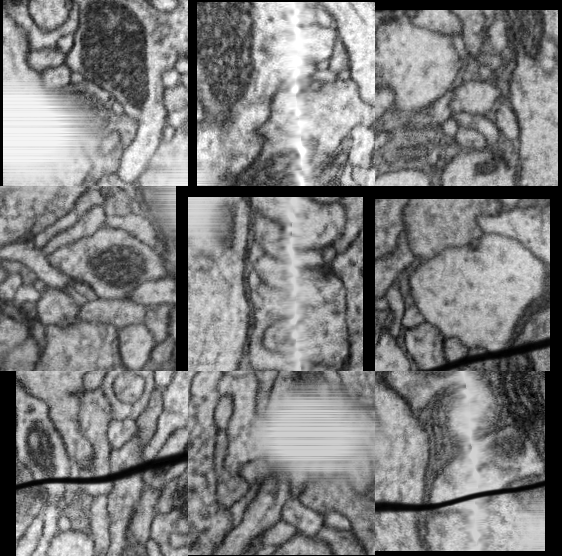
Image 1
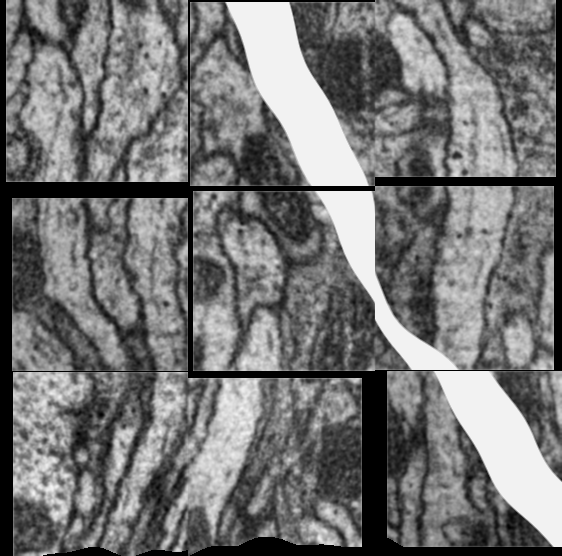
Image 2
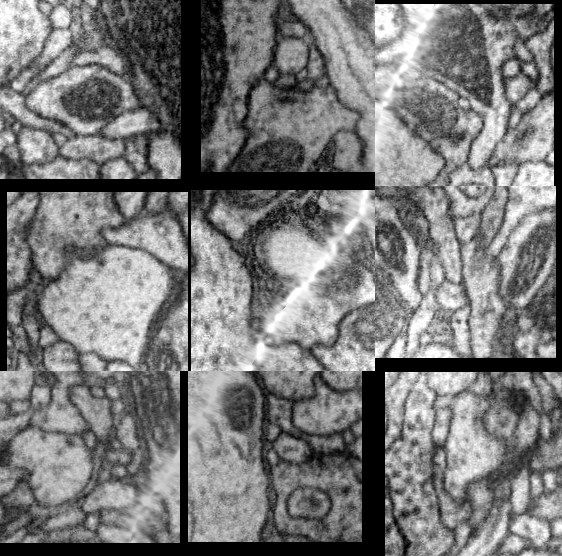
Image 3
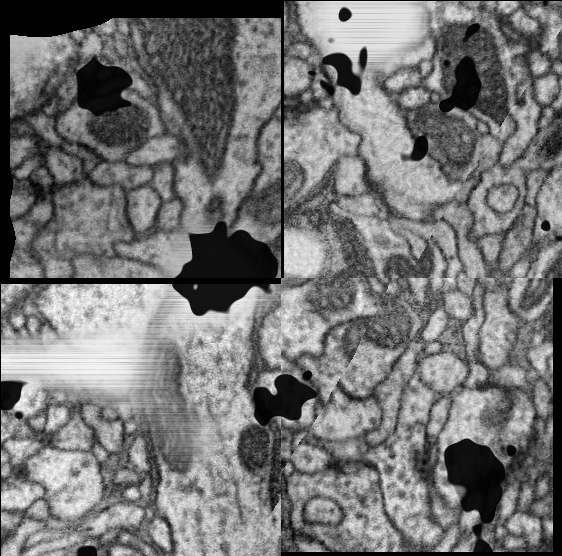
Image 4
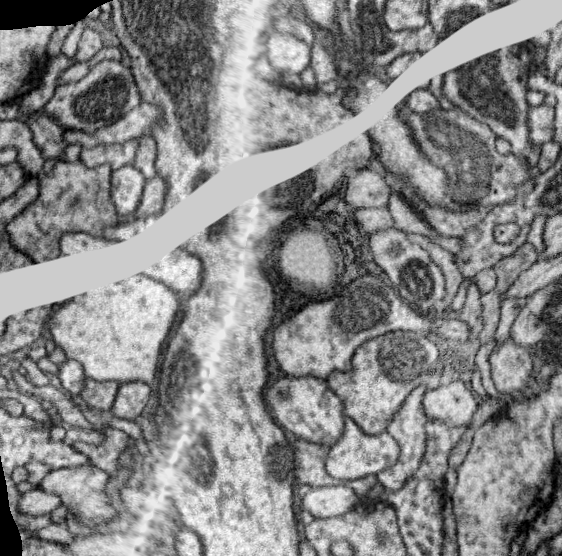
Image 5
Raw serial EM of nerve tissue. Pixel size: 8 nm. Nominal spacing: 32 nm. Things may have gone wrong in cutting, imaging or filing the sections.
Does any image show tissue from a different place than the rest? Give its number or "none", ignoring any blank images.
2

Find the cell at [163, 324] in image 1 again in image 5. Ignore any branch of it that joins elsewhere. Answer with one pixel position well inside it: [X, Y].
[145, 161]

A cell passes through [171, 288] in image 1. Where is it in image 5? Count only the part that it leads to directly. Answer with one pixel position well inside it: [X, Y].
[134, 125]

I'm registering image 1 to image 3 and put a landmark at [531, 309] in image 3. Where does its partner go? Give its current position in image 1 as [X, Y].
[168, 496]

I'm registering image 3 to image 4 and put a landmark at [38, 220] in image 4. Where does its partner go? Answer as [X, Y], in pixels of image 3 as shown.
[24, 209]

